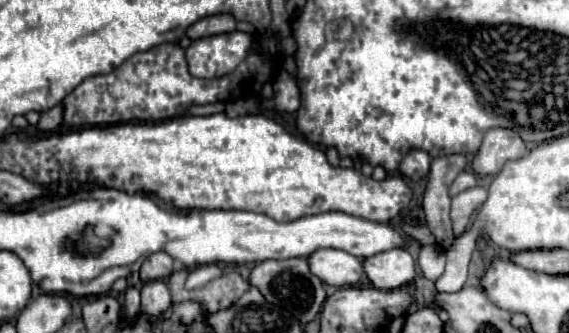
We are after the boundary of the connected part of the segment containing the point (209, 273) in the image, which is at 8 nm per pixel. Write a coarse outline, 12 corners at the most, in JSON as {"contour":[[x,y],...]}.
{"contour":[[218,264],[195,267],[187,289],[199,289],[223,271]]}

